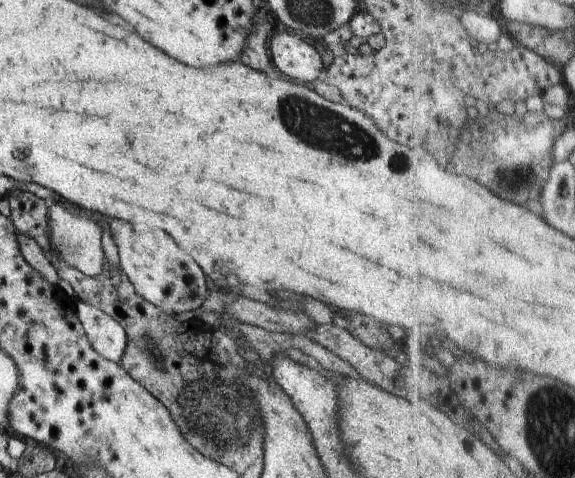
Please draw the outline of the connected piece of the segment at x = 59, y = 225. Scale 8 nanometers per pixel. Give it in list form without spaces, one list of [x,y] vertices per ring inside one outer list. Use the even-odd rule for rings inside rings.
[[[52,202],[47,208],[47,222],[49,222],[49,252],[61,262],[65,262],[71,268],[77,268],[85,276],[97,276],[103,270],[105,256],[101,245],[101,233],[103,225],[81,216],[69,212],[61,202]]]

